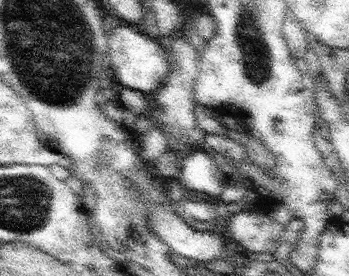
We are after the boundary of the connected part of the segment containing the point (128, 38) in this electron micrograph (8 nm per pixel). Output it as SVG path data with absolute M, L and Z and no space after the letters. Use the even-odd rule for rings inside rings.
M122 24L107 37L111 72L114 72L117 77L115 82L154 95L166 82L173 66L170 53L165 51L158 40L142 34L140 26Z

